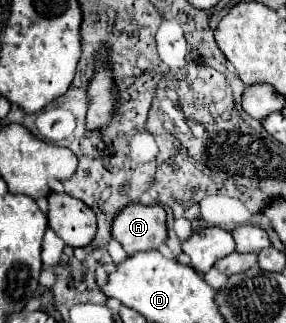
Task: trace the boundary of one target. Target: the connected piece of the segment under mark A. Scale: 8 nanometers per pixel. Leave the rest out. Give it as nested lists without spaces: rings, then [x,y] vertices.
[[[127,206],[113,222],[113,238],[123,246],[123,250],[133,256],[145,250],[157,250],[167,242],[163,206]]]

